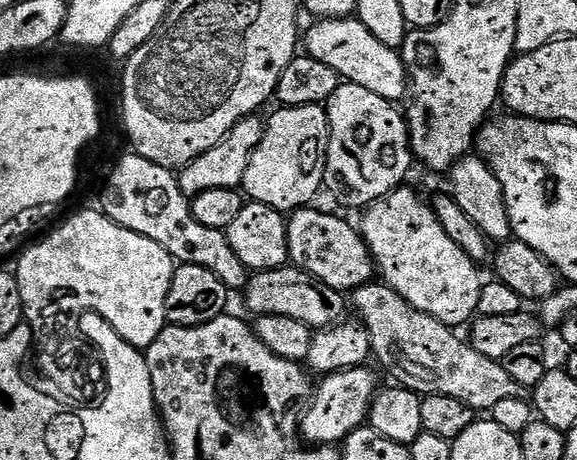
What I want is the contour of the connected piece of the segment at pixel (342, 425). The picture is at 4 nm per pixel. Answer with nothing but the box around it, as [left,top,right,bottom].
[300,365,380,444]

